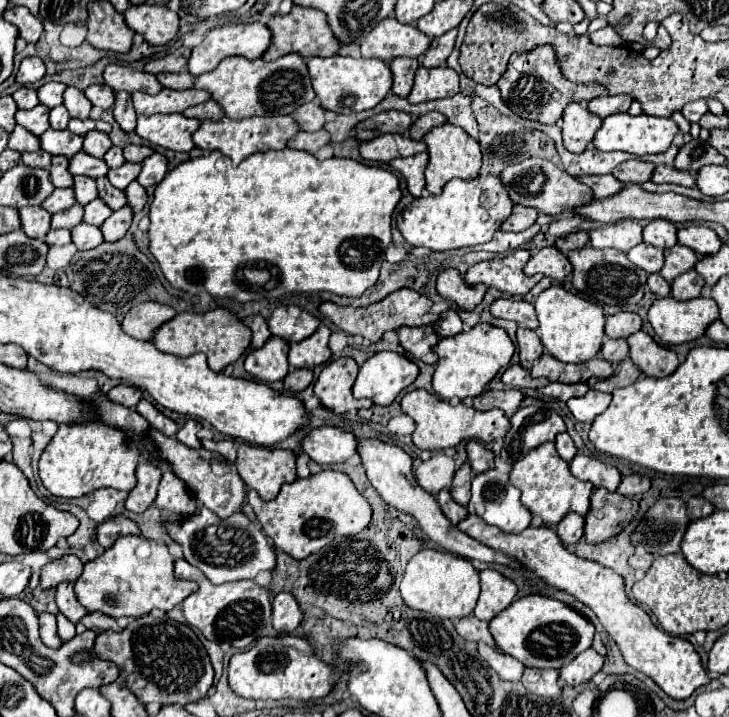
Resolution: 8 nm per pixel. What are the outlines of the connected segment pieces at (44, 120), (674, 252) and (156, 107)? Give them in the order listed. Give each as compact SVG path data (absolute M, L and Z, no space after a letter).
M38 104L36 108L32 110L18 110L16 112L16 122L20 126L24 126L26 130L30 130L34 136L40 136L42 132L46 132L50 128L50 122L48 122L48 108Z
M682 244L668 248L664 252L664 258L666 258L666 262L664 262L664 268L660 270L660 274L664 276L666 282L672 282L676 276L694 268L694 264L698 262L698 256L692 252L692 248L686 248Z
M162 88L160 94L150 96L146 92L134 92L132 102L138 114L174 114L184 112L190 106L202 104L210 100L210 94L206 90L168 90Z

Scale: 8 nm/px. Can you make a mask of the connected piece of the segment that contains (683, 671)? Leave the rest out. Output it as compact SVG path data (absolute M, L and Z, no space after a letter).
M468 516L458 526L462 532L472 536L474 540L486 544L488 548L494 548L498 552L514 556L518 562L522 562L530 572L546 580L550 586L568 592L582 604L586 604L602 622L606 632L614 638L620 652L624 654L624 660L638 672L650 676L670 698L686 700L692 696L692 692L700 686L706 686L710 682L706 670L702 668L700 656L694 650L694 646L678 636L672 636L664 630L658 630L650 616L636 604L632 604L624 594L624 580L614 570L600 566L598 562L578 558L576 554L568 552L554 528L530 526L528 530L522 530L520 534L504 534L496 526L486 524L480 516Z

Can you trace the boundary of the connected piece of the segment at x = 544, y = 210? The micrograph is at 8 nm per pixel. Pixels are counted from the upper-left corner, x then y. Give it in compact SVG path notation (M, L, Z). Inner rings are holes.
M526 158L520 164L512 164L500 172L500 178L504 186L508 186L508 194L514 204L536 208L540 214L554 216L560 214L562 210L574 210L592 200L592 190L586 184L576 182L576 178L560 170L550 160L542 160L542 158Z

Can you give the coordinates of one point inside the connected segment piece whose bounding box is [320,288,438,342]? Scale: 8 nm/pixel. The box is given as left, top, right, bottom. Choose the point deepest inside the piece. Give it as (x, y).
(405, 307)

